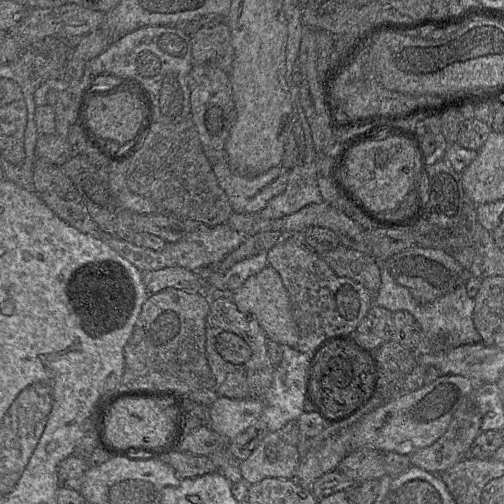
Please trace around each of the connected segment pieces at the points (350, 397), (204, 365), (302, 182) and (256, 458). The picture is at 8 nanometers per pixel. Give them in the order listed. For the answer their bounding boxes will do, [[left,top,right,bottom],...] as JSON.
[[307,340,376,424],[120,288,218,408],[257,152,324,220],[239,431,299,484]]

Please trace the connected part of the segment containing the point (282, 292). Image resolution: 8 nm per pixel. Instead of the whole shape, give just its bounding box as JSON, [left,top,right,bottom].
[231,266,299,348]

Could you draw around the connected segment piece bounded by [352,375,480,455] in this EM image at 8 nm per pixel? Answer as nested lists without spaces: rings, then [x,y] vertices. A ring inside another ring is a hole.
[[[441,375],[431,383],[406,394],[389,399],[380,407],[360,418],[359,428],[352,439],[352,450],[371,445],[383,453],[409,455],[436,442],[448,429],[453,414],[477,385],[477,381],[460,375]]]

